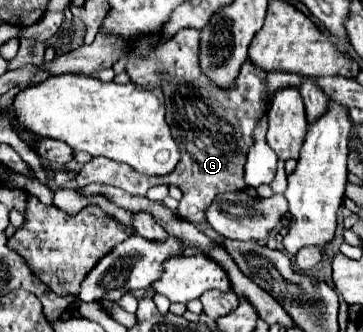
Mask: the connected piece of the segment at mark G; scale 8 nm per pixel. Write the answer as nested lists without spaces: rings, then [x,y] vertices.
[[[182,30],[174,38],[170,38],[166,44],[158,46],[156,52],[152,52],[146,58],[130,58],[126,60],[126,74],[132,78],[132,82],[140,86],[160,86],[166,96],[166,122],[172,128],[172,136],[176,144],[182,148],[178,168],[166,176],[142,176],[140,172],[134,172],[134,168],[126,168],[126,164],[118,164],[114,160],[106,158],[92,158],[88,164],[82,166],[82,170],[76,176],[76,186],[88,186],[88,184],[108,184],[126,190],[128,194],[134,196],[146,196],[146,190],[158,184],[172,184],[182,190],[182,200],[178,206],[178,214],[190,222],[202,222],[204,220],[204,210],[210,200],[218,192],[238,192],[246,184],[242,182],[242,172],[244,172],[244,162],[246,162],[246,152],[250,148],[250,130],[254,130],[254,120],[262,116],[262,104],[258,104],[258,92],[262,92],[262,76],[266,72],[262,68],[256,68],[252,62],[246,62],[242,66],[242,72],[238,80],[234,82],[234,88],[230,92],[218,92],[202,72],[198,72],[198,30]]]

